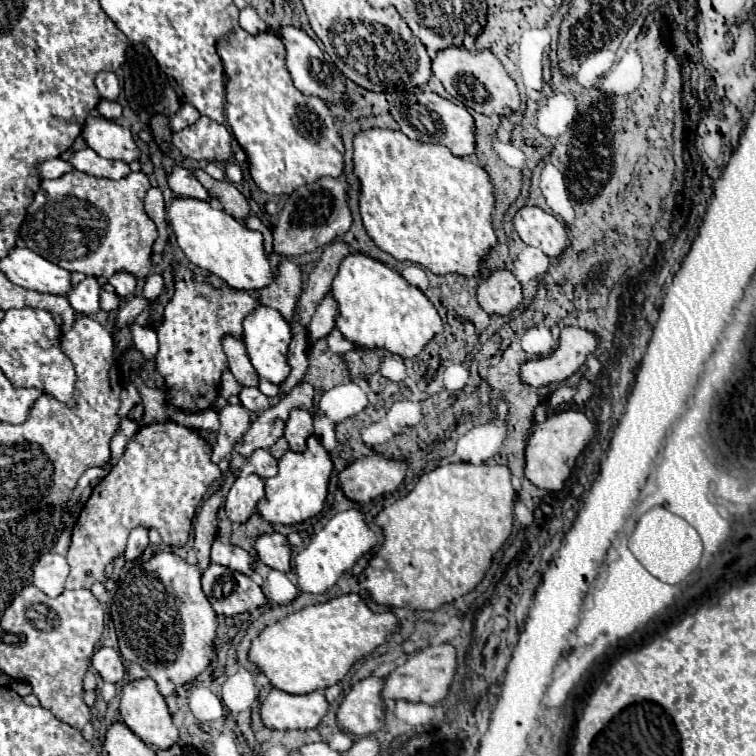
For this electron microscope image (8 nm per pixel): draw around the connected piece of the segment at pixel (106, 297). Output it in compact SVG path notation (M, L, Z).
M106 290L100 292L100 310L112 312L118 310L118 306L120 306L120 296L116 292L106 292Z

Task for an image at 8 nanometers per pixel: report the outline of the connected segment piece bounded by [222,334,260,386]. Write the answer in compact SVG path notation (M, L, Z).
M224 336L222 338L222 346L224 346L224 354L228 356L228 366L234 374L234 378L242 384L242 386L258 386L258 374L254 370L254 366L250 364L244 340L240 336Z

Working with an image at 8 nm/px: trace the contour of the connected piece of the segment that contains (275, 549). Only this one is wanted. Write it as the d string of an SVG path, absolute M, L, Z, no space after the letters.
M272 532L272 534L262 534L256 538L256 544L254 544L260 560L274 568L274 570L280 570L280 572L288 572L290 570L290 556L292 556L292 550L290 550L290 544L286 540L286 536L278 534L278 532Z

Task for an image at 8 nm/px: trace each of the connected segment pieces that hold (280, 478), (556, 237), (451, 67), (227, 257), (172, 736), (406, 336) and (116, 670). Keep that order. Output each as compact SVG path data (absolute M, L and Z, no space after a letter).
M310 436L304 452L288 450L278 460L278 474L276 478L266 480L266 496L258 502L260 516L274 524L296 524L302 520L310 520L324 508L330 472L332 472L330 454L324 450L322 440L318 436Z
M524 206L516 212L514 230L518 236L534 248L540 248L546 256L560 256L568 244L566 226L552 214L536 206Z
M458 46L444 48L432 56L432 70L434 70L434 76L442 82L442 86L452 98L460 100L462 104L474 108L480 114L508 116L516 112L520 106L520 96L518 96L518 88L514 80L508 76L502 62L490 50L470 52Z
M172 198L166 206L166 214L178 246L198 268L216 274L234 290L260 290L272 282L274 270L270 268L268 256L264 252L260 232L248 230L222 208L216 208L216 204L206 200Z
M146 678L146 680L130 680L128 684L124 684L122 700L120 700L120 714L122 714L122 722L138 738L142 738L146 744L150 744L156 750L170 748L178 740L178 730L172 724L172 716L168 712L166 700L158 692L158 686L154 684L154 680L150 680L150 678Z
M356 252L342 260L330 294L338 304L336 328L356 348L380 348L402 358L416 358L422 348L442 332L442 320L432 302L398 272L366 254Z
M102 646L92 656L92 666L102 676L104 682L116 684L116 682L120 682L124 678L124 666L122 666L122 660L120 660L120 656L118 656L118 652L114 648Z

